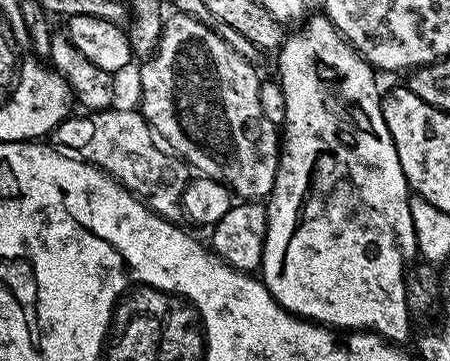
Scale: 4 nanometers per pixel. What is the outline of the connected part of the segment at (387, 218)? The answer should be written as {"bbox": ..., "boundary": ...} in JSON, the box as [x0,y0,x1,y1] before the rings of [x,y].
{"bbox":[259,16,417,343],"boundary":[[[309,16],[297,33],[289,32],[278,50],[280,56],[280,76],[278,82],[285,93],[285,121],[282,126],[280,141],[280,168],[270,196],[267,198],[268,230],[264,240],[264,250],[260,260],[259,272],[270,295],[284,310],[305,321],[315,321],[317,325],[327,325],[336,331],[367,331],[376,333],[393,343],[404,343],[408,337],[408,292],[404,286],[406,264],[404,257],[417,252],[414,222],[410,215],[410,190],[408,180],[402,171],[402,163],[398,163],[398,151],[390,139],[390,131],[386,127],[386,119],[382,119],[380,103],[381,90],[376,90],[374,70],[360,52],[353,47],[334,27],[328,17]]]}

